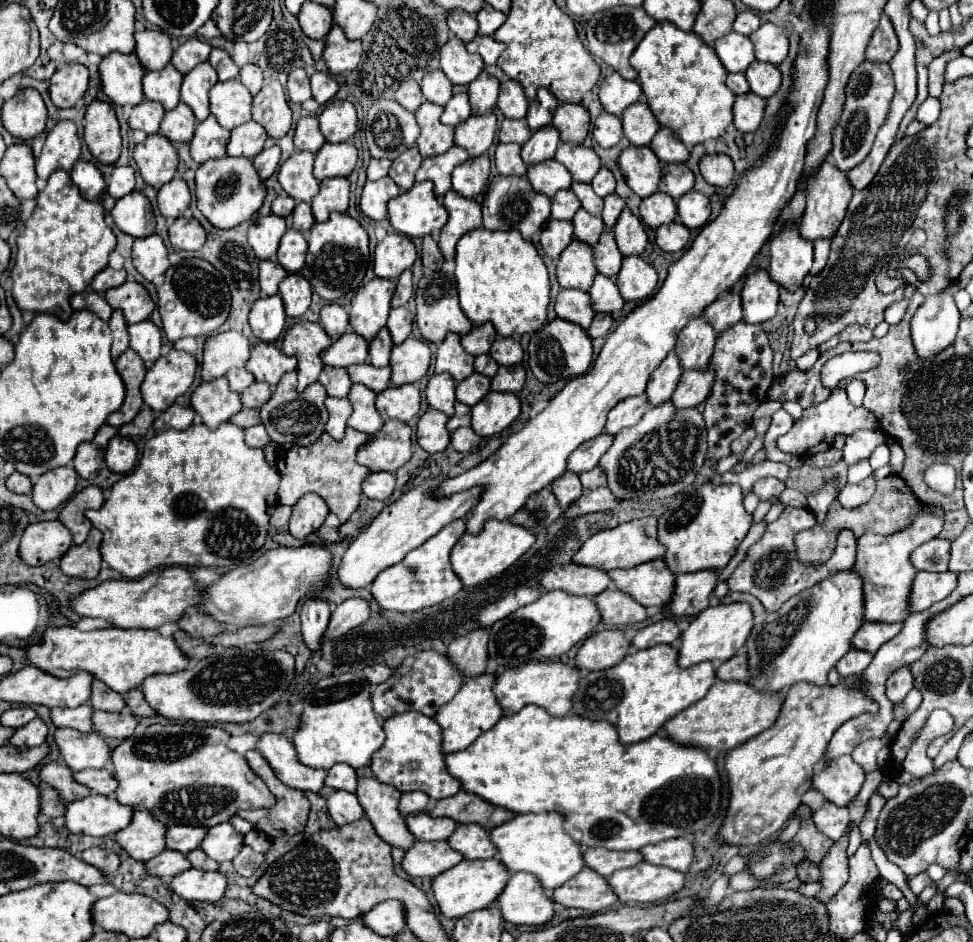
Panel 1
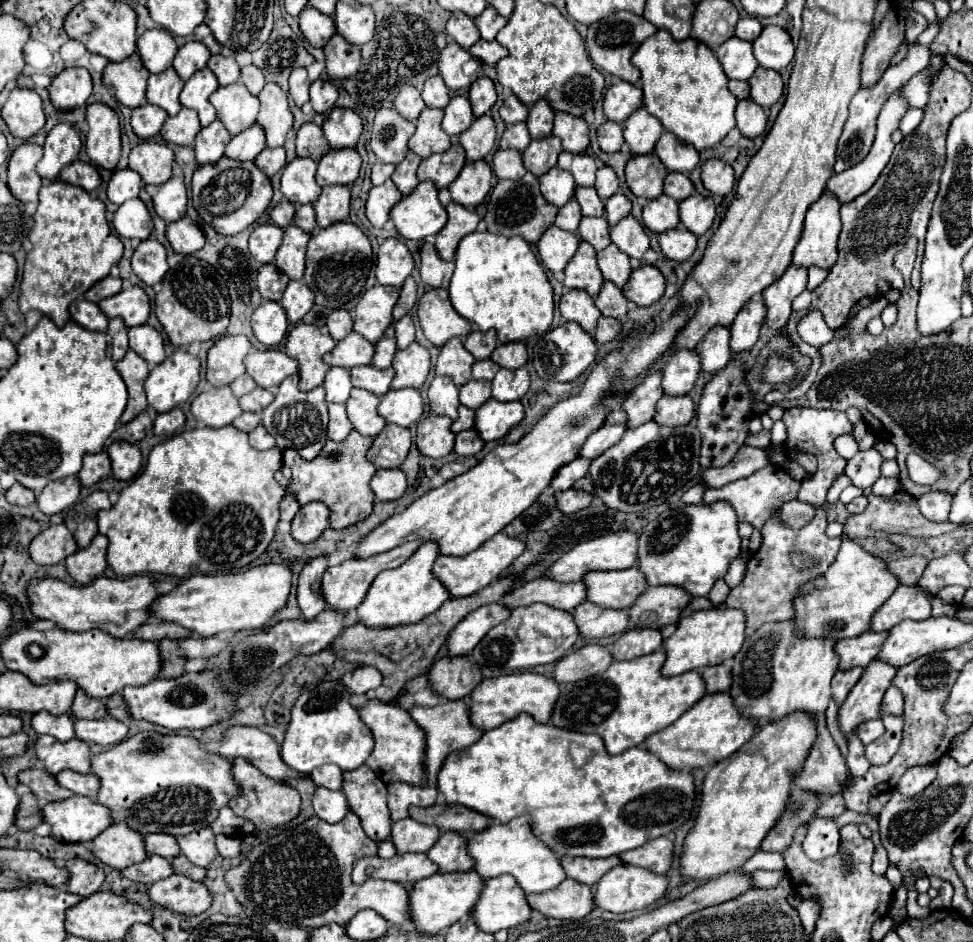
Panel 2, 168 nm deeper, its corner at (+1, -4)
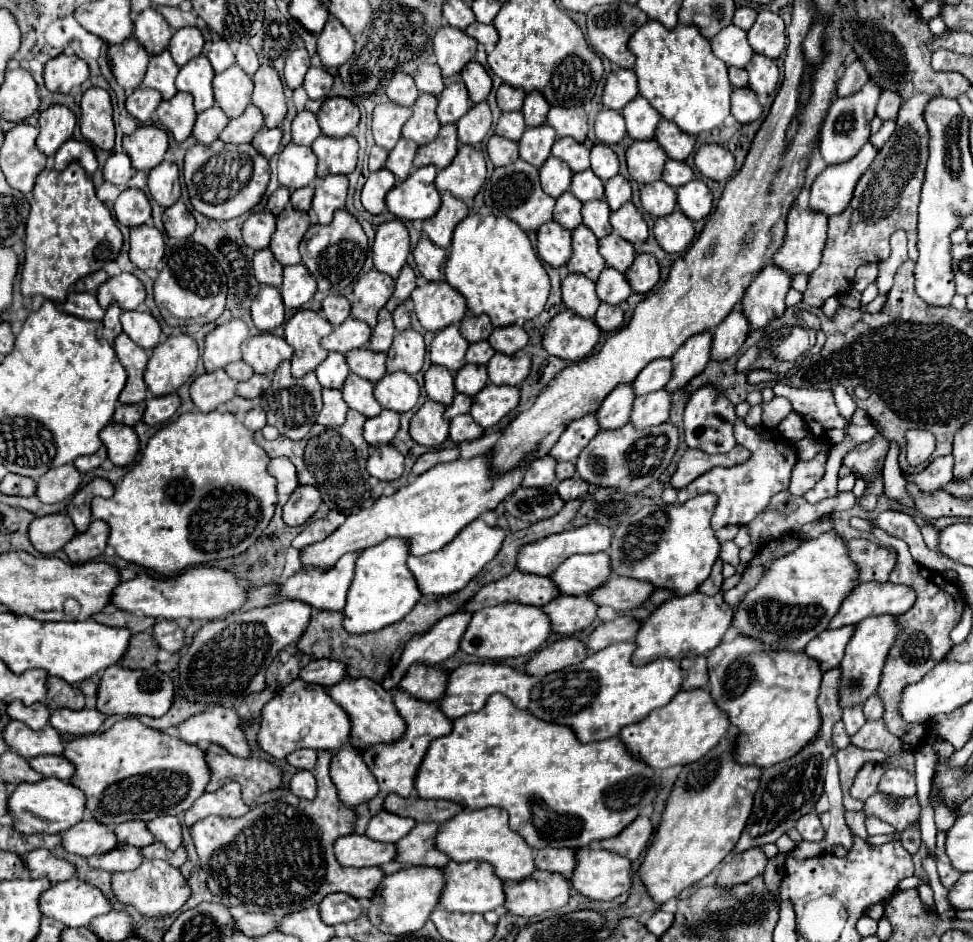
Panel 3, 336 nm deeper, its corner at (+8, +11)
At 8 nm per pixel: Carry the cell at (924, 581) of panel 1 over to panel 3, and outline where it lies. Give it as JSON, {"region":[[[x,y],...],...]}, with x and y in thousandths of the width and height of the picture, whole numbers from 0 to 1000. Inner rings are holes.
{"region":[[[887,619],[868,634],[860,655],[852,661],[850,668],[860,668],[858,663],[881,663],[889,655],[899,653],[928,653],[940,640],[938,625],[918,619]]]}

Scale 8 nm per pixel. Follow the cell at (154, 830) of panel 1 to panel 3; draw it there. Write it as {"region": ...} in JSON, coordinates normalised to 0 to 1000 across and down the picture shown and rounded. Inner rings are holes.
{"region":[[[91,869],[75,876],[63,889],[63,899],[69,906],[77,906],[83,910],[94,910],[94,908],[104,908],[120,901],[120,891],[118,886],[104,874]]]}

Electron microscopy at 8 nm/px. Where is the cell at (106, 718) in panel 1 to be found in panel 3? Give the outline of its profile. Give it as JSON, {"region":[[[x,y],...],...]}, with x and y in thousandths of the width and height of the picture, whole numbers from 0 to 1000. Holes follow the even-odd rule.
{"region":[[[57,753],[52,755],[52,761],[50,761],[50,768],[54,774],[59,774],[61,778],[73,778],[73,780],[94,780],[104,772],[106,765],[108,765],[108,759],[102,757],[100,753],[83,753],[83,755]]]}

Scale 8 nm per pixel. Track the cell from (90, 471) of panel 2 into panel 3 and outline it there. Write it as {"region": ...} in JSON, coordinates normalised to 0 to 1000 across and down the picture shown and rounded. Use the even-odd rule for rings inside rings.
{"region":[[[102,477],[102,479],[96,481],[96,483],[79,485],[79,487],[77,487],[77,494],[79,494],[79,498],[81,498],[83,502],[89,502],[89,500],[94,500],[94,498],[100,498],[100,496],[106,492],[108,485],[110,485],[108,477]]]}

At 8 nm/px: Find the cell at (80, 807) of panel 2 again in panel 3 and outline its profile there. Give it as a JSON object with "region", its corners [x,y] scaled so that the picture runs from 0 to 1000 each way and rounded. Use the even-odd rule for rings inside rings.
{"region":[[[42,827],[38,831],[22,831],[9,846],[9,865],[13,867],[13,880],[26,886],[34,884],[65,884],[79,876],[87,863],[87,844],[63,827]]]}

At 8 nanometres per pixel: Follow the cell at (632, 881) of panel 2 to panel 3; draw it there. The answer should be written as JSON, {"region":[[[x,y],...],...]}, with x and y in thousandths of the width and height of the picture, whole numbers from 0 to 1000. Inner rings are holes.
{"region":[[[593,901],[587,942],[605,954],[628,956],[649,942],[649,914],[622,901]]]}

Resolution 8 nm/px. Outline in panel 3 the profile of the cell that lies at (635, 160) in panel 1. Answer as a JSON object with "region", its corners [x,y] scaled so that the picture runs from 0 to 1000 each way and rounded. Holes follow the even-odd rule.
{"region":[[[669,148],[669,150],[653,150],[644,158],[646,186],[659,196],[677,192],[683,171],[686,171],[686,165],[679,158],[679,154],[675,154],[673,148]]]}

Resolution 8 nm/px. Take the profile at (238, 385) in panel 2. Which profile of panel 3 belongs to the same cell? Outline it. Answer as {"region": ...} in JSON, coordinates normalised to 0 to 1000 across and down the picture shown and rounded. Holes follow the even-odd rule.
{"region":[[[252,383],[235,385],[235,387],[231,390],[231,394],[233,394],[235,400],[239,400],[239,402],[244,402],[244,404],[254,404],[254,402],[260,398],[260,392],[258,392]]]}

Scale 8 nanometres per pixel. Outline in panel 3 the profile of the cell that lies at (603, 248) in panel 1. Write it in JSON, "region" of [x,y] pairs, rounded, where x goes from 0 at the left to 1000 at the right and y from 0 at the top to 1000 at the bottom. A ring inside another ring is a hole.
{"region":[[[628,247],[626,252],[620,252],[616,256],[616,269],[622,273],[626,283],[630,283],[638,290],[642,290],[649,283],[651,275],[655,271],[653,262],[646,256],[642,256],[640,252],[636,252],[634,247]]]}

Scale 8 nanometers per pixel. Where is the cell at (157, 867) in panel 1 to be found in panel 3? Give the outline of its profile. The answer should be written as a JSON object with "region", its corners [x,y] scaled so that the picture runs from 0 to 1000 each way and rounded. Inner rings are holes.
{"region":[[[128,897],[128,899],[116,901],[116,903],[106,906],[106,908],[89,910],[89,916],[96,923],[106,923],[106,925],[118,927],[118,925],[137,925],[137,923],[141,923],[141,918],[147,916],[147,910],[145,910],[141,899]]]}

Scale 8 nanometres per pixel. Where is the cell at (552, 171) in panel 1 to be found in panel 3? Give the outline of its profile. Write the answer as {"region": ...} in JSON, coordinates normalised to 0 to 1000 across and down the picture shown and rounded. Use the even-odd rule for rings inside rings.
{"region":[[[564,167],[560,171],[560,175],[556,177],[554,186],[556,186],[558,203],[572,211],[575,207],[579,207],[585,201],[589,182],[585,179],[585,175],[581,175],[581,171],[577,171],[572,167]]]}

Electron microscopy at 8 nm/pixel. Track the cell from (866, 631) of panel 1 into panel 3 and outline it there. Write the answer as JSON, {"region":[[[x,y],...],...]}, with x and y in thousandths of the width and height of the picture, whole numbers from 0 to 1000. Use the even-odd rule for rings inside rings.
{"region":[[[864,666],[864,668],[856,668],[856,670],[850,668],[848,672],[840,674],[836,680],[831,680],[825,691],[827,691],[827,695],[842,702],[842,710],[846,714],[852,710],[858,710],[864,704],[868,685],[873,683],[877,668],[879,666]]]}

